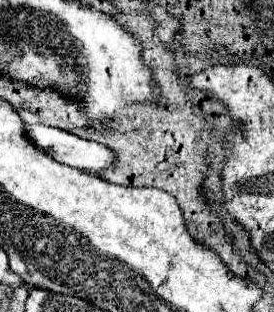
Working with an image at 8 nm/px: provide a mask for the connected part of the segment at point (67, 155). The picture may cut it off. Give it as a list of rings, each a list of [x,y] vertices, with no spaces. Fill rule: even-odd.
[[[28,125],[28,131],[32,131],[32,141],[36,141],[40,149],[48,149],[48,153],[52,153],[52,157],[64,165],[96,175],[102,175],[106,169],[118,165],[114,151],[102,143],[80,139],[50,125]]]

